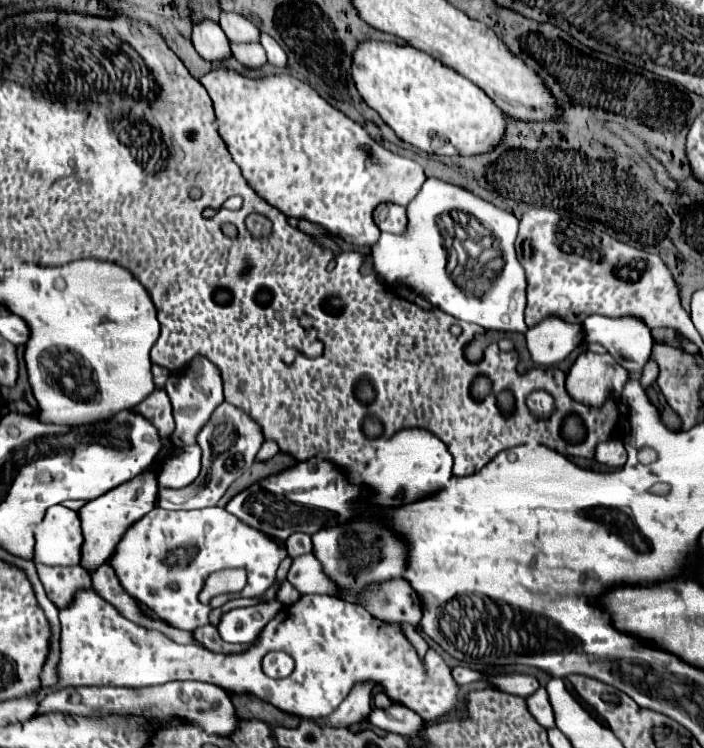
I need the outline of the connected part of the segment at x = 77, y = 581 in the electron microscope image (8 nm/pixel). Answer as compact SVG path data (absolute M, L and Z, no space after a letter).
M37 565L39 579L47 591L47 597L55 601L57 609L63 609L71 603L73 593L83 587L91 589L91 575L75 565L75 567L49 567L49 565Z

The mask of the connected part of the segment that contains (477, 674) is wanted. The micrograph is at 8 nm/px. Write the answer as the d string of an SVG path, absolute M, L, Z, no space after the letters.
M455 667L453 669L453 677L459 685L469 685L469 683L475 683L475 681L481 681L483 679L483 673L481 671L471 671L469 667Z

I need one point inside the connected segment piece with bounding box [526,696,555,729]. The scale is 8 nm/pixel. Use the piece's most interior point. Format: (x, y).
(544, 714)

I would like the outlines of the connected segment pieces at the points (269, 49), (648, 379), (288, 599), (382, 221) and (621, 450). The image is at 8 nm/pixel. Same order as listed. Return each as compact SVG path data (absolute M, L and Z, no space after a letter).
M261 33L259 35L259 41L261 41L261 45L263 45L265 53L267 53L269 63L273 63L279 69L285 69L287 67L287 55L285 55L285 51L267 33Z
M649 361L645 365L645 369L641 369L641 385L649 387L655 379L657 379L657 365L653 361Z
M283 581L279 587L279 591L277 592L277 599L279 599L279 601L283 601L283 605L291 605L293 601L297 601L297 599L299 599L298 591L295 587L287 585L287 581Z
M391 203L377 205L377 209L375 209L375 213L373 213L373 221L375 221L375 225L379 225L381 231L399 235L399 233L403 233L405 227L407 227L405 207L401 207L401 205L391 205Z
M609 439L597 445L595 460L607 467L623 467L627 461L627 451L621 439Z

